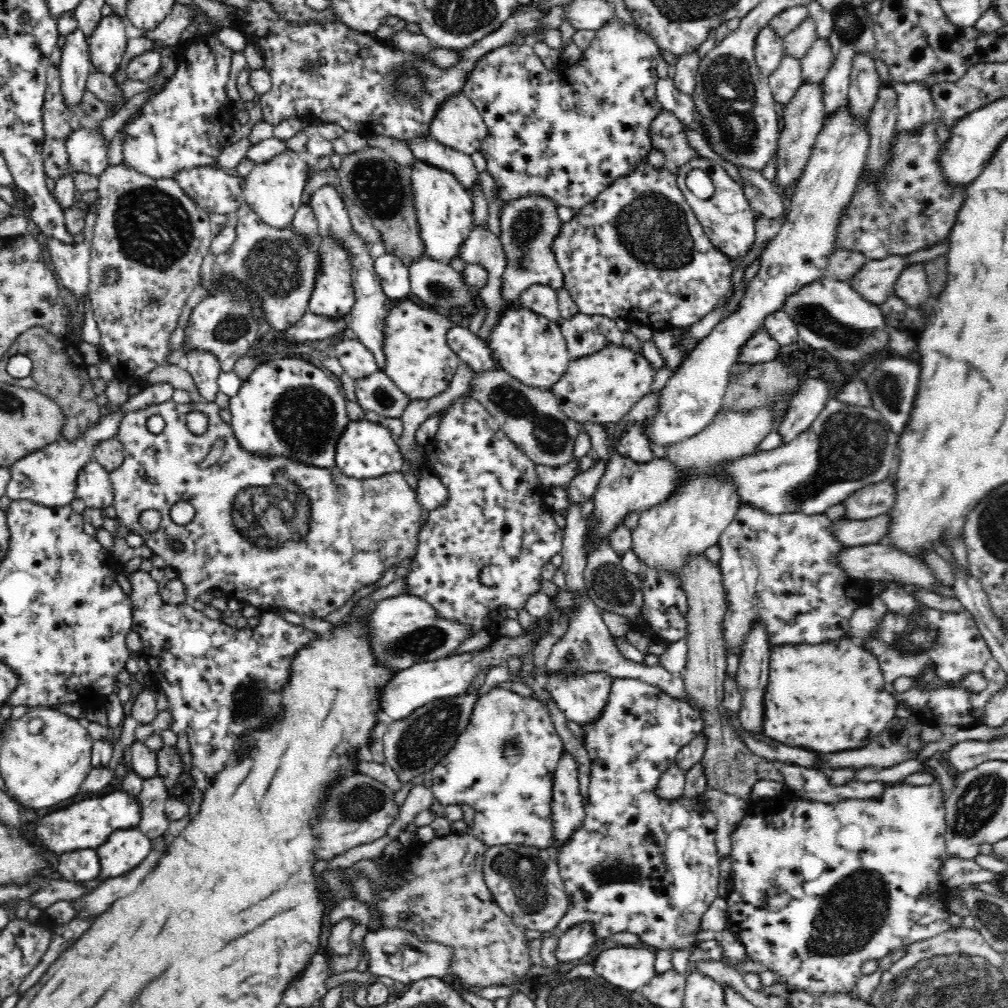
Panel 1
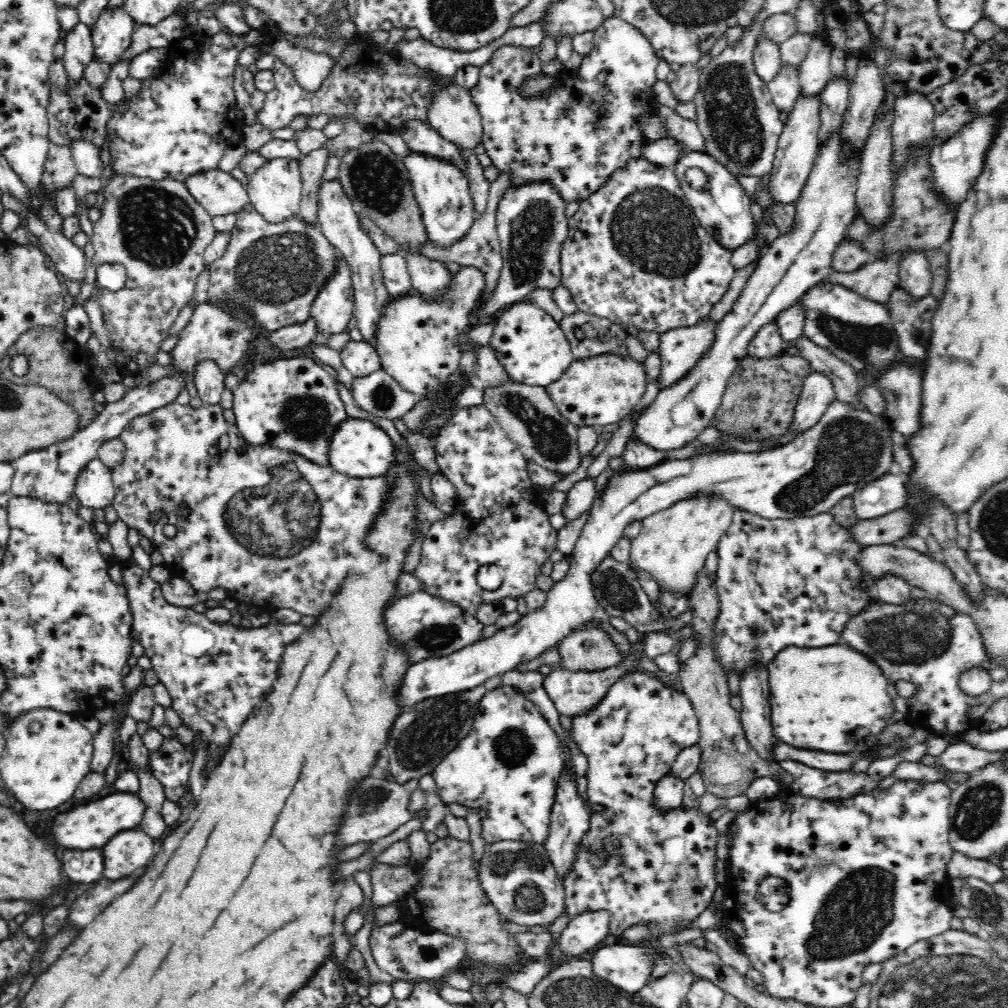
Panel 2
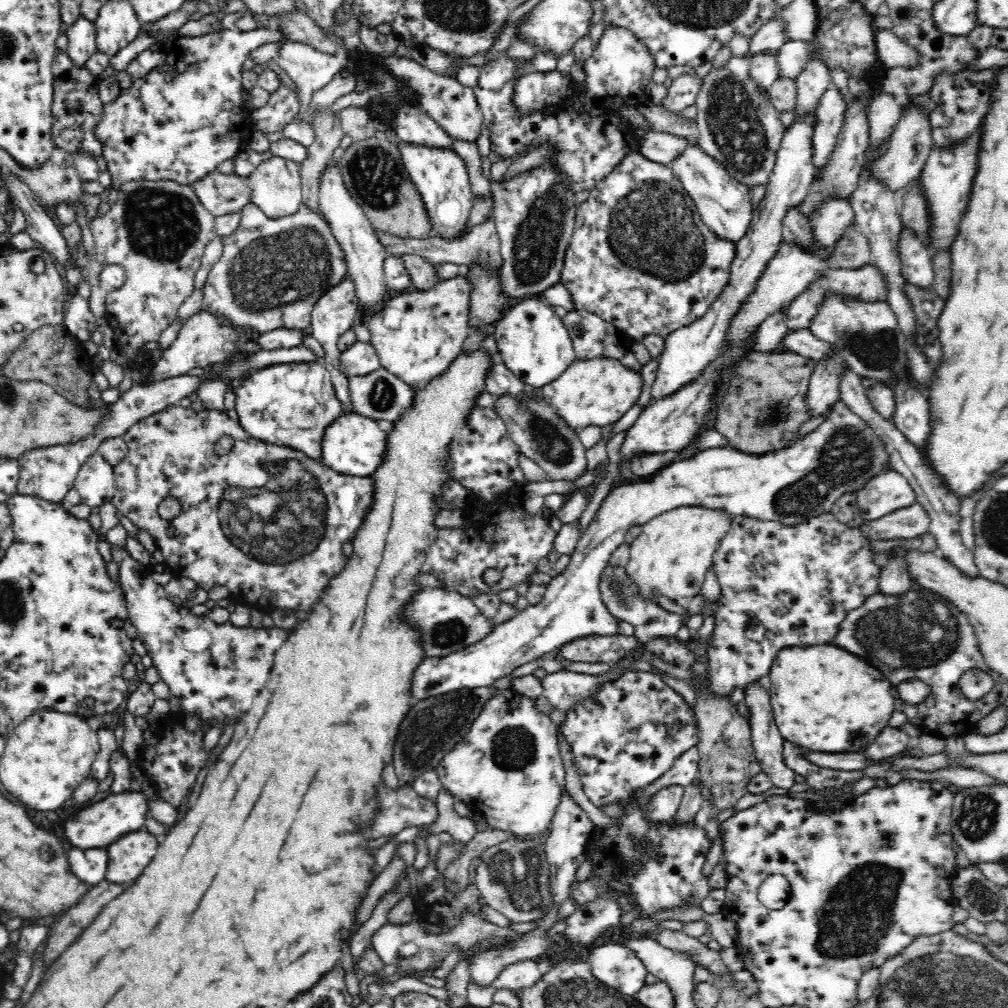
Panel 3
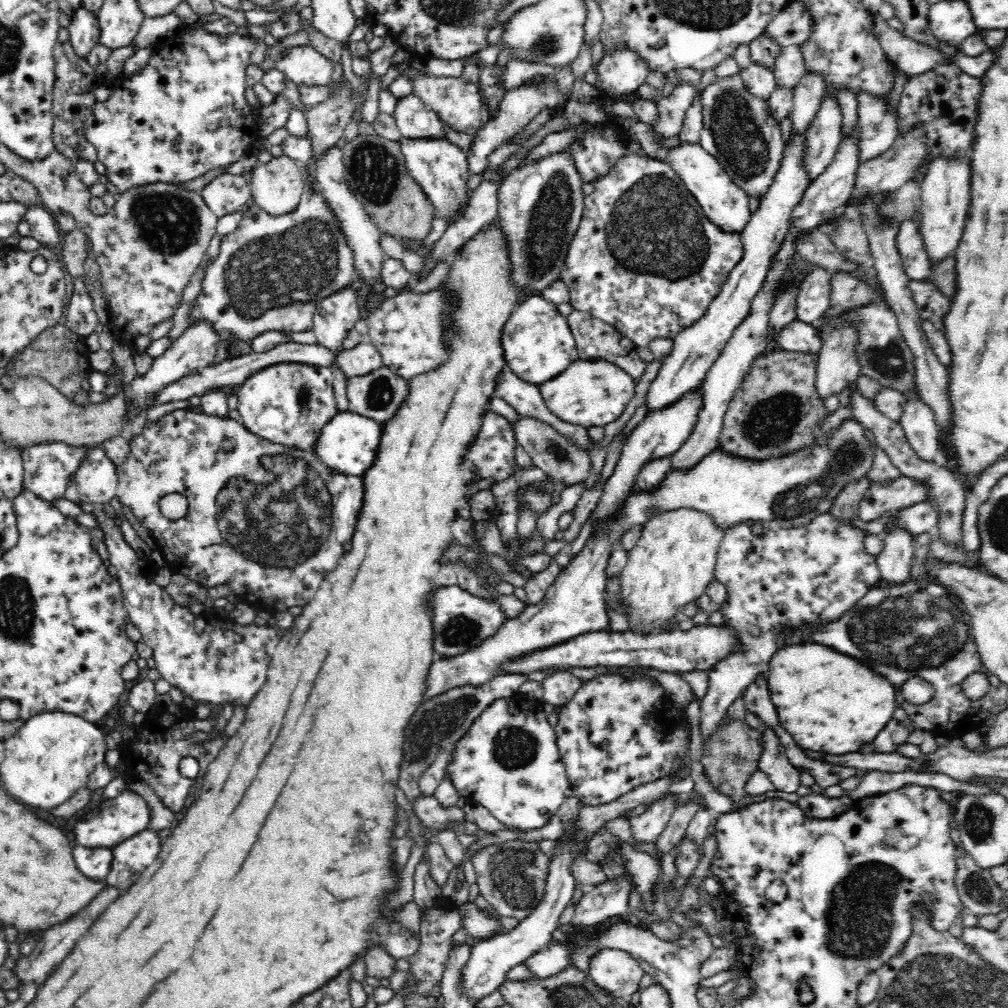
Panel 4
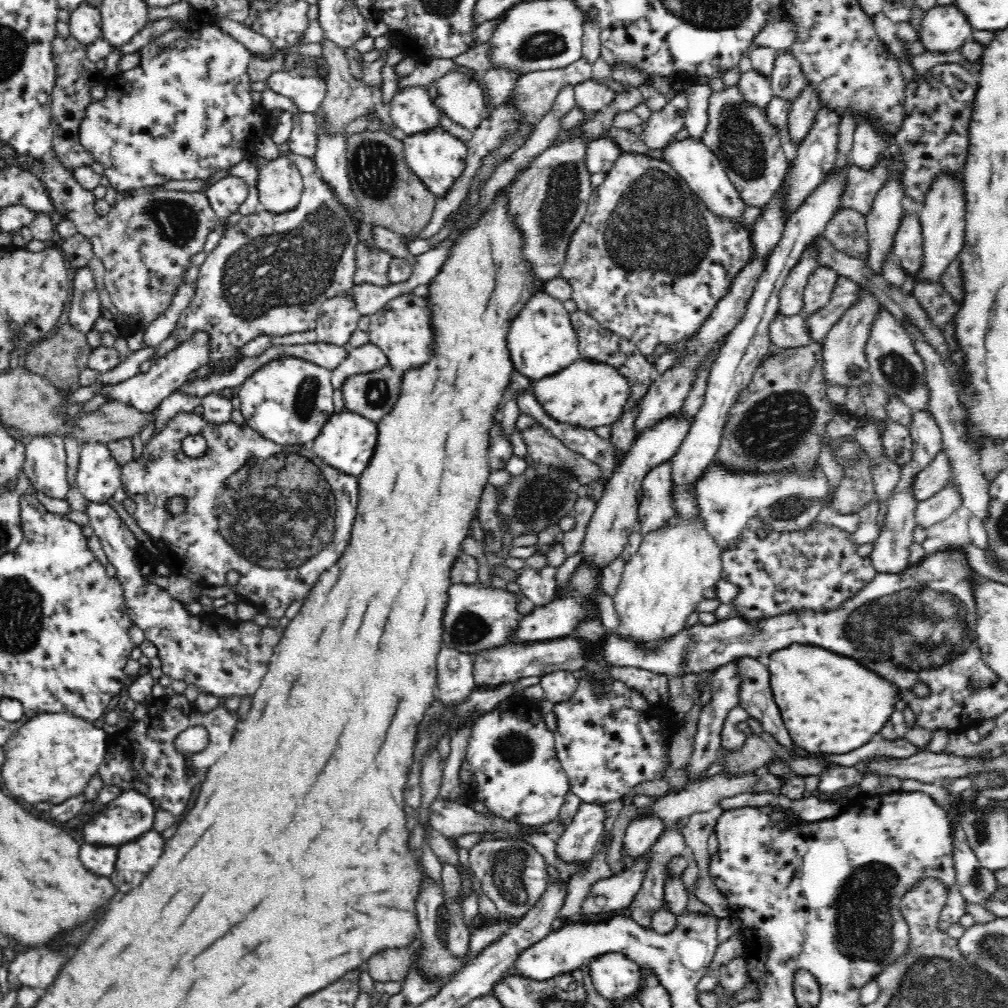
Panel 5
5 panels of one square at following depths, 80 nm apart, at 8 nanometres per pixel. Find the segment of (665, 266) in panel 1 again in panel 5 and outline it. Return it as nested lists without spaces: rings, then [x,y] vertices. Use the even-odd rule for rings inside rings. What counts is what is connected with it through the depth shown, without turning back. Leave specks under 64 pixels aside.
[[[624,152],[616,160],[612,171],[606,174],[604,182],[592,191],[586,214],[572,233],[567,246],[565,263],[560,276],[564,277],[572,287],[572,299],[578,303],[580,310],[590,313],[590,316],[593,316],[605,330],[624,337],[633,346],[638,347],[640,353],[648,356],[648,354],[654,355],[654,350],[658,346],[672,346],[672,344],[681,346],[686,340],[696,336],[720,300],[728,295],[735,277],[746,267],[752,255],[752,240],[742,222],[732,217],[716,215],[686,183],[686,180],[681,178],[678,172],[671,170],[662,160],[652,158],[648,154]]]

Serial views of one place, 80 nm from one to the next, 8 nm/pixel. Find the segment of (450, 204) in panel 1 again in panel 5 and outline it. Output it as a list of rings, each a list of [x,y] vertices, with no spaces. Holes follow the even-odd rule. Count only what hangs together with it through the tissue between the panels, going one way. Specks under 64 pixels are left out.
[[[440,123],[424,132],[407,135],[402,142],[405,144],[404,156],[408,166],[436,196],[443,195],[464,171],[467,143],[446,131]]]

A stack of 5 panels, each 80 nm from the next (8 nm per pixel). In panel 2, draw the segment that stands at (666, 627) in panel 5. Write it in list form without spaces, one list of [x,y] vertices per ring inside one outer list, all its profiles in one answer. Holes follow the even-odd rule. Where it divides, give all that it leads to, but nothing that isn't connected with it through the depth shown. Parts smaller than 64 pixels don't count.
[[[690,499],[676,503],[675,507],[658,512],[641,522],[640,534],[631,540],[629,567],[638,575],[647,575],[663,590],[676,595],[689,596],[698,582],[700,572],[704,571],[708,555],[715,552],[720,538],[732,525],[734,509],[722,499]]]

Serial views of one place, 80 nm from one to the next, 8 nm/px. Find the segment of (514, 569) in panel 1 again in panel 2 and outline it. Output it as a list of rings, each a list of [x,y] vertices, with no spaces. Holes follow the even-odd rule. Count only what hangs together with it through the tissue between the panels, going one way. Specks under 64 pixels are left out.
[[[478,405],[458,410],[442,433],[436,440],[435,460],[439,472],[446,475],[458,489],[460,506],[446,520],[438,520],[430,526],[422,541],[420,564],[413,573],[424,581],[424,591],[436,593],[476,614],[480,604],[499,605],[500,600],[508,596],[516,600],[536,587],[536,578],[541,574],[540,567],[552,551],[557,550],[557,530],[551,526],[549,515],[536,502],[540,489],[531,483],[526,470],[527,460],[516,444],[507,438],[507,432],[504,432],[488,408]],[[488,564],[497,566],[501,578],[501,585],[492,591],[480,587],[475,577],[478,570]]]

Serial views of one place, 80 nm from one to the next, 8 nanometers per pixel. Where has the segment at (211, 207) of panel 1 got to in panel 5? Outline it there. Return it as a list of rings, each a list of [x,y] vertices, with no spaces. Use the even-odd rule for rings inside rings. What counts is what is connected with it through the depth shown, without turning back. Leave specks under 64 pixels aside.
[[[229,175],[208,187],[205,194],[217,218],[225,220],[230,214],[238,212],[240,204],[246,202],[248,192],[250,186],[242,178]]]

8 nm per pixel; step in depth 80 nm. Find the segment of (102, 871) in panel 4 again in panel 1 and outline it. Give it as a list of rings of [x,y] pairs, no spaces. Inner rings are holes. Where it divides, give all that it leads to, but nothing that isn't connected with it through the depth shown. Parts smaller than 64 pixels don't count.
[[[80,850],[80,852],[66,852],[60,856],[58,864],[60,874],[66,880],[86,882],[97,878],[100,872],[100,857],[94,850]]]

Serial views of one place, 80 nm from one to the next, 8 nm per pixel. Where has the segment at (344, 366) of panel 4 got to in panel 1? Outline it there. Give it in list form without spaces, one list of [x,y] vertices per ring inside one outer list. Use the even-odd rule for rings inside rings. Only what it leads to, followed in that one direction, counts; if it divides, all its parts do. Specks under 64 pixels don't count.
[[[342,337],[335,344],[335,352],[344,371],[353,379],[365,378],[380,370],[374,353],[359,339]]]

